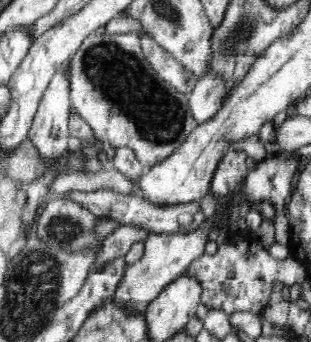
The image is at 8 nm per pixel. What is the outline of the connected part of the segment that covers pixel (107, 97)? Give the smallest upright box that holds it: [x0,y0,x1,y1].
[68,31,196,170]

